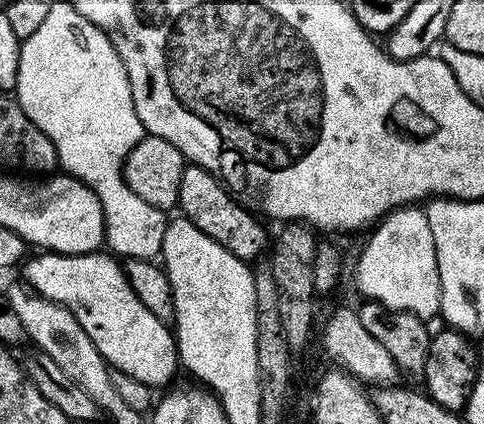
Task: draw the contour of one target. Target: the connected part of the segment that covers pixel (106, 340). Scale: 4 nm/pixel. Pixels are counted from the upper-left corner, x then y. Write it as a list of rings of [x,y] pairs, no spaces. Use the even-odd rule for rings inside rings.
[[[103,250],[87,252],[83,256],[48,251],[35,255],[39,256],[32,255],[22,265],[22,279],[46,300],[68,308],[114,371],[124,372],[150,386],[172,383],[170,380],[175,371],[181,368],[172,329],[141,306],[141,298],[133,294],[123,265],[114,255]]]

